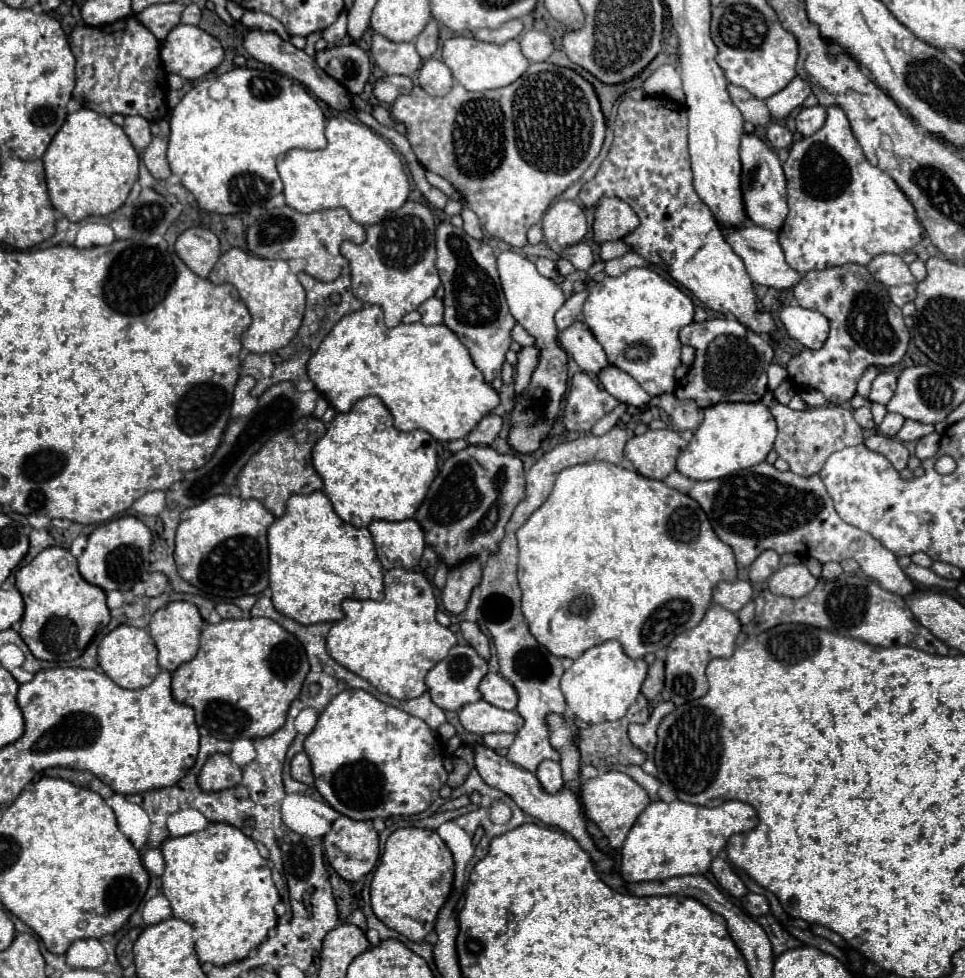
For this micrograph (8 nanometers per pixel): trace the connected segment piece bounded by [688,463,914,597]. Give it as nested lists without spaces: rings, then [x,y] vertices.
[[[758,463],[734,475],[714,481],[696,481],[688,493],[700,503],[708,515],[714,533],[720,541],[734,549],[736,563],[750,565],[762,551],[774,549],[776,553],[798,553],[814,557],[820,563],[856,559],[864,575],[876,579],[880,587],[906,597],[914,585],[898,567],[896,555],[888,551],[870,533],[844,523],[818,475],[800,477],[792,471],[778,471],[770,463]]]

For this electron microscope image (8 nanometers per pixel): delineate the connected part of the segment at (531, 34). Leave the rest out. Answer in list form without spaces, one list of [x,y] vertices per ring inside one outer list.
[[[528,31],[520,37],[520,47],[526,59],[546,61],[552,53],[552,37],[544,31]]]

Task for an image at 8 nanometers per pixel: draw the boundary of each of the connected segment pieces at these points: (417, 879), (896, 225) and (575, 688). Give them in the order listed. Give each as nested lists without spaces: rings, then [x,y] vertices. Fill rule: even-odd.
[[[406,827],[396,829],[384,845],[384,855],[374,871],[370,901],[376,917],[406,935],[410,941],[422,943],[436,925],[436,915],[450,897],[454,883],[454,859],[446,843],[432,829]]]
[[[836,105],[826,107],[826,113],[828,117],[822,129],[818,129],[812,137],[796,141],[790,149],[788,161],[784,163],[790,213],[778,235],[788,265],[800,275],[826,267],[840,267],[846,263],[868,265],[872,257],[880,253],[906,253],[922,239],[922,225],[916,221],[912,203],[892,177],[866,161],[864,151],[850,129],[846,113]]]
[[[618,641],[590,647],[578,659],[563,658],[562,666],[562,693],[566,703],[578,719],[590,725],[624,717],[628,707],[636,701],[648,673],[648,663],[644,659],[630,659]]]

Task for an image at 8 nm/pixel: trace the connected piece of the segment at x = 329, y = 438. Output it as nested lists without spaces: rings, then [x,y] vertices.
[[[362,397],[348,413],[338,413],[326,435],[314,445],[312,465],[324,481],[324,493],[334,505],[338,517],[356,527],[368,527],[374,519],[402,521],[414,517],[432,485],[438,469],[436,439],[426,431],[398,431],[392,425],[392,415],[378,397]]]

